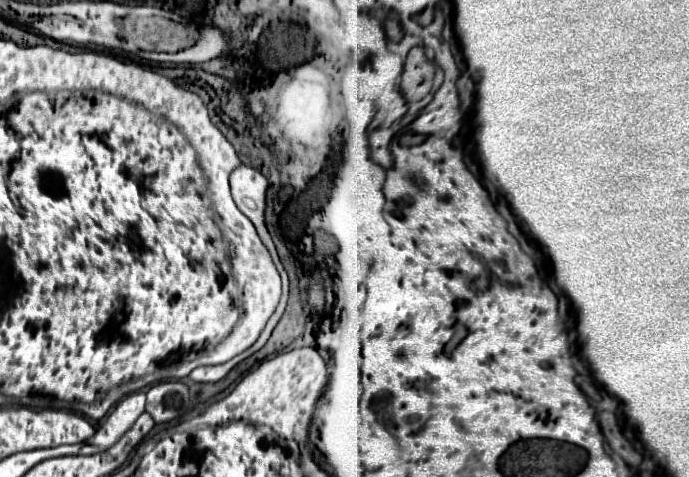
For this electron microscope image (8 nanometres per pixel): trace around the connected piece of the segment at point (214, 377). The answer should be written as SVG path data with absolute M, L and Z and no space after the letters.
M259 341L251 347L251 349L247 349L247 351L243 351L243 353L239 353L237 357L233 357L231 361L227 361L227 363L221 363L221 365L211 365L211 367L197 367L197 369L193 369L191 373L189 373L189 379L193 379L193 381L199 381L199 383L215 383L215 381L221 381L237 363L241 363L243 359L247 359L247 357L251 357L257 349L259 349L261 345L259 345Z

